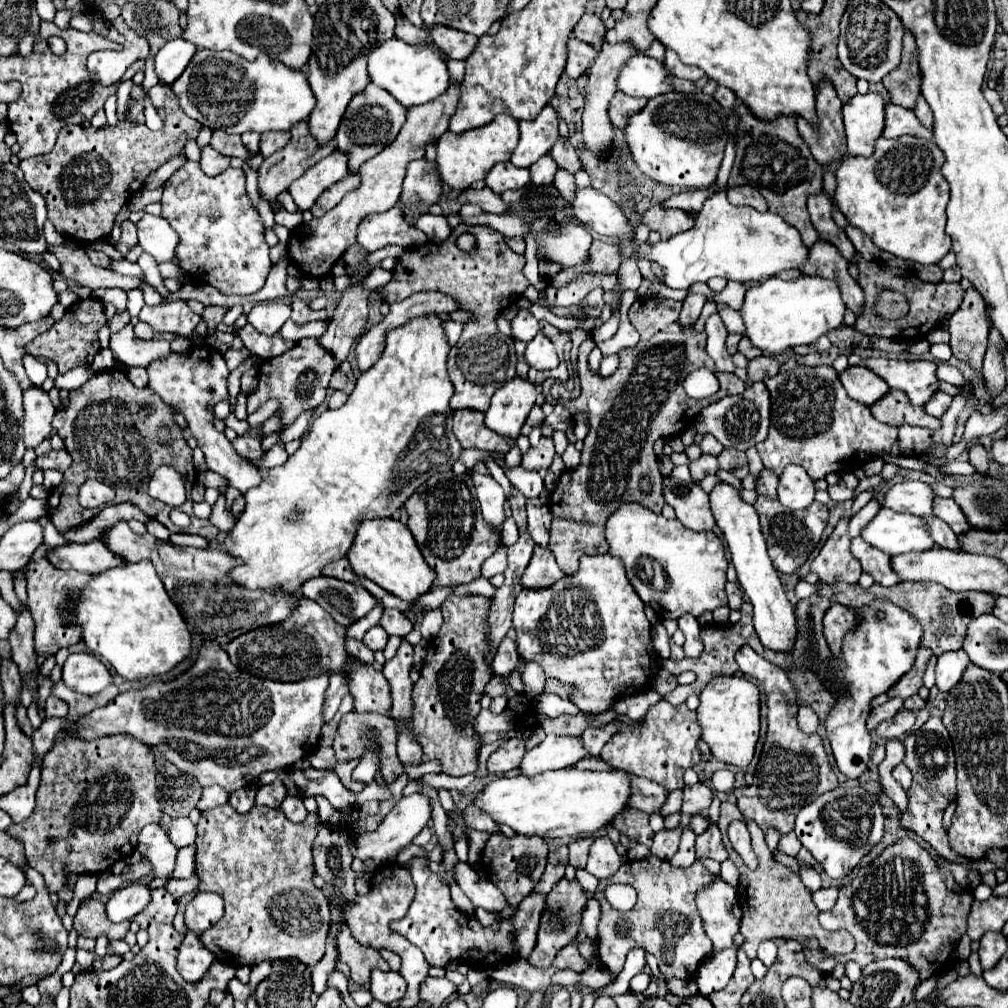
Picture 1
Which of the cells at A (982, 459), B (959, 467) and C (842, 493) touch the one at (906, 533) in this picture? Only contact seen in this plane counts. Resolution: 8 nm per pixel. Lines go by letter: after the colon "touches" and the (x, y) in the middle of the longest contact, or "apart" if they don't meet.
A: apart
B: apart
C: apart

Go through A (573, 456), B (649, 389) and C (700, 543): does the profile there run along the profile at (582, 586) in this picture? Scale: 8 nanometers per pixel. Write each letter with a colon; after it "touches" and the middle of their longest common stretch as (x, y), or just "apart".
A: apart
B: touches (584, 555)
C: touches (627, 576)

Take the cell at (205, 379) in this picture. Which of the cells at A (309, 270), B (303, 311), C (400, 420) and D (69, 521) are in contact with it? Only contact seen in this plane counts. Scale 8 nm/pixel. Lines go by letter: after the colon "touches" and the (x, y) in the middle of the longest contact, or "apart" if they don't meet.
A: apart
B: apart
C: touches (254, 486)
D: touches (162, 399)

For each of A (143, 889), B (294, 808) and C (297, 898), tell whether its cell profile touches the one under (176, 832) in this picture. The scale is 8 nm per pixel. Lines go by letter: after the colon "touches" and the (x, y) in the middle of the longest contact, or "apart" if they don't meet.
A: apart
B: apart
C: touches (196, 834)

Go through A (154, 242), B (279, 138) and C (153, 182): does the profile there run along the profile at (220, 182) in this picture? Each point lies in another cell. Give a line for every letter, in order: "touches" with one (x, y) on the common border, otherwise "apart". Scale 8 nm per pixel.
A: touches (174, 230)
B: apart
C: touches (173, 173)

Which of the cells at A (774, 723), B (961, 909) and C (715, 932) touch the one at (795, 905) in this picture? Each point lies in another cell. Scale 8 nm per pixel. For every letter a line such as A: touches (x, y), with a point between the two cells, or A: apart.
A: touches (748, 819)
B: touches (834, 930)
C: touches (737, 894)

